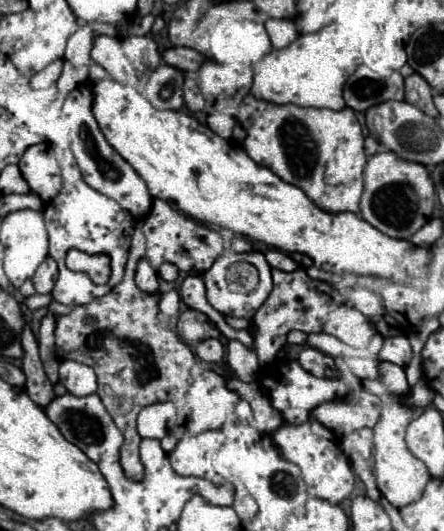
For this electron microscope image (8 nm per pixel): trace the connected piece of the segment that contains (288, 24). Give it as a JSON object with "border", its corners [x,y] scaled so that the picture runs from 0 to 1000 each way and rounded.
{"border":[[[601,38],[597,41],[597,53],[606,60],[606,72],[610,72],[615,90],[651,87],[673,68],[660,38]]]}

